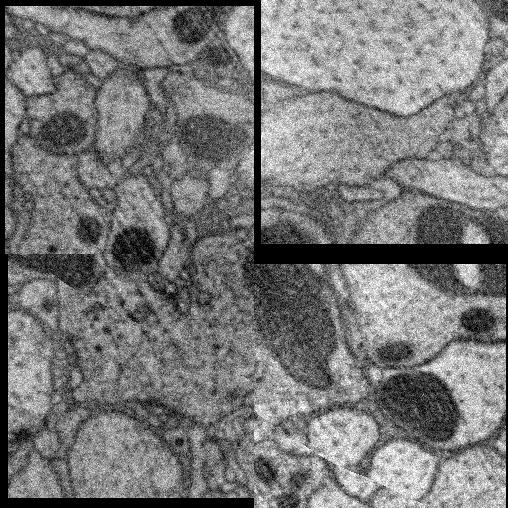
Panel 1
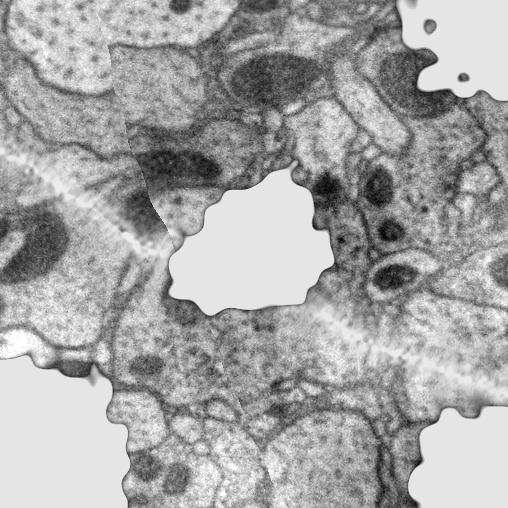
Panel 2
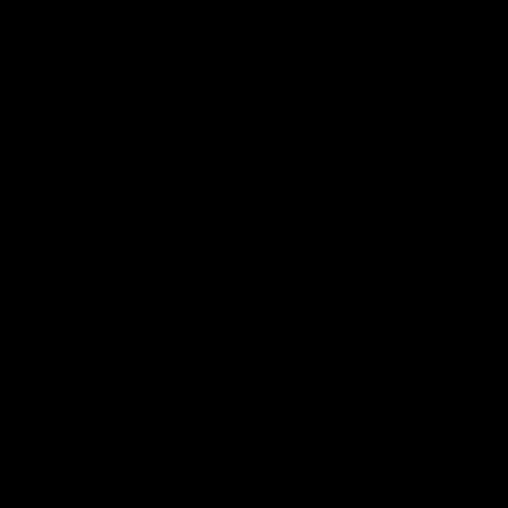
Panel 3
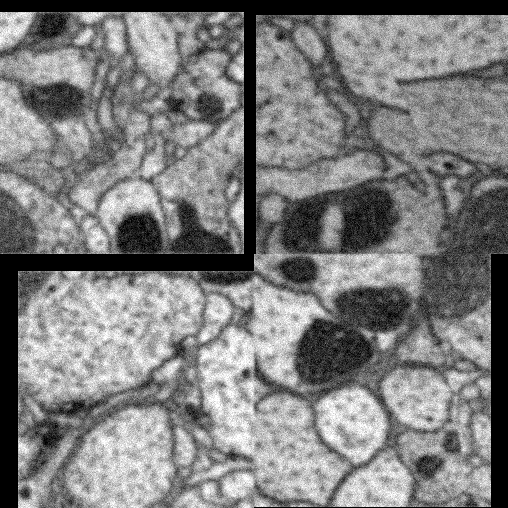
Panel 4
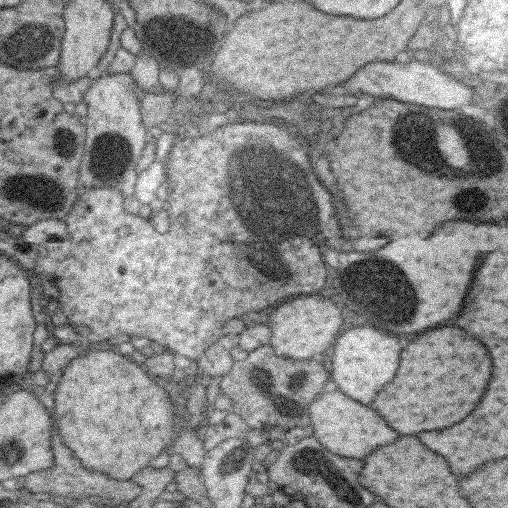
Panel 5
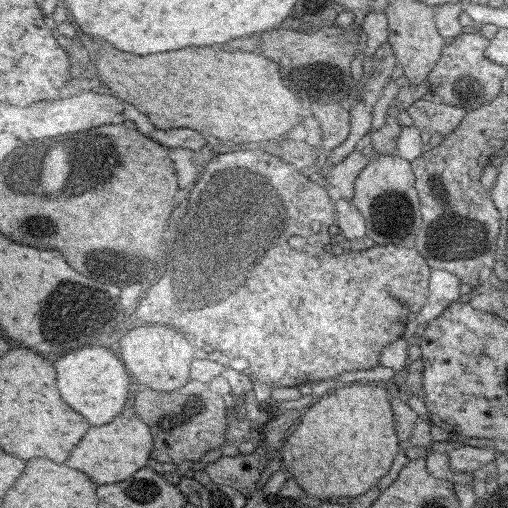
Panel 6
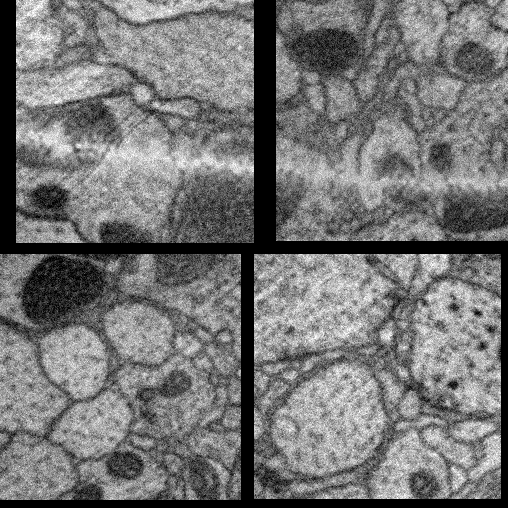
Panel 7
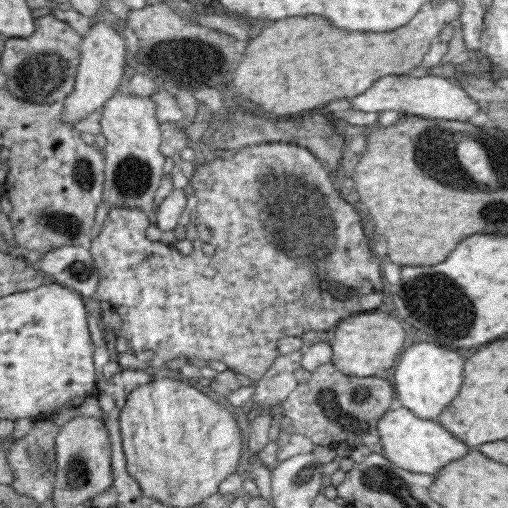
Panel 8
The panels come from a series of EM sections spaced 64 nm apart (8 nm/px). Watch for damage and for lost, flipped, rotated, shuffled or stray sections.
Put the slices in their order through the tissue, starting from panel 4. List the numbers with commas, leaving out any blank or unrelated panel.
4, 6, 7, 1, 5, 8, 2

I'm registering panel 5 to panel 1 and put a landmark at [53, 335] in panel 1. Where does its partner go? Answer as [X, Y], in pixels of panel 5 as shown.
[29, 276]

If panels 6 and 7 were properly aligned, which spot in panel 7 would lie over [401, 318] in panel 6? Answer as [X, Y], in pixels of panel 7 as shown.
[394, 294]

